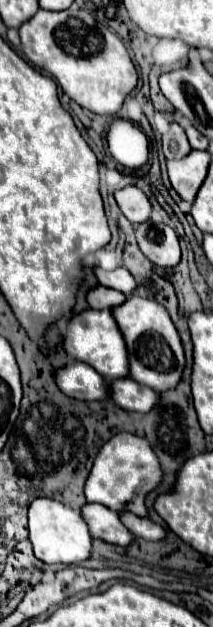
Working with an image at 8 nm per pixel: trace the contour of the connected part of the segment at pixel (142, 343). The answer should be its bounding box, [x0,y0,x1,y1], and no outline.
[113,296,185,392]

